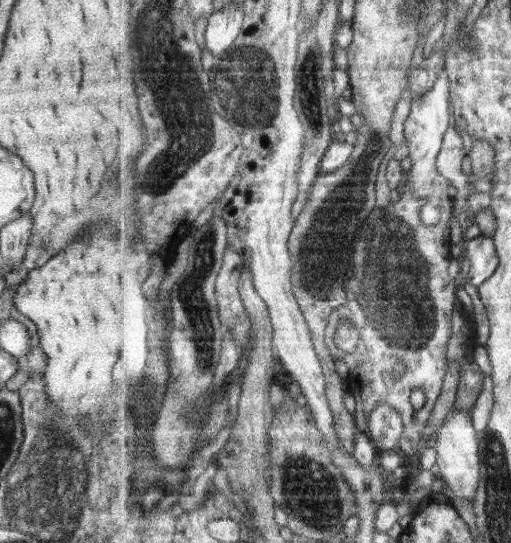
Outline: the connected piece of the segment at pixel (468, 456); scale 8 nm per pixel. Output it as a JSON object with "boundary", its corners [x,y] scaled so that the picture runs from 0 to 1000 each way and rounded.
{"boundary":[[[885,750],[845,816],[857,829],[861,878],[896,913],[928,926],[933,902],[943,891],[943,842],[941,796],[935,796],[924,762],[904,751]]]}

